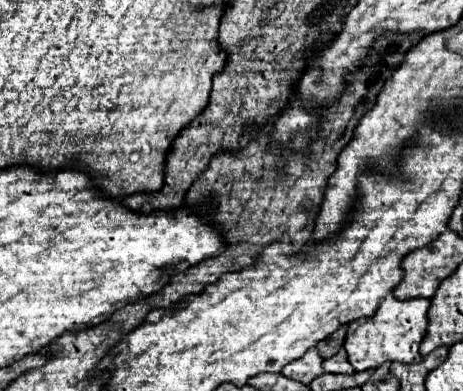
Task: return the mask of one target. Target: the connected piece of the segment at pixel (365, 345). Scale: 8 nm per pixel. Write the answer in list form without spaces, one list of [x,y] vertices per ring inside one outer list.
[[[389,292],[385,300],[381,302],[379,310],[371,318],[361,318],[355,320],[347,326],[347,336],[345,336],[345,350],[349,354],[349,362],[357,372],[377,368],[383,362],[405,362],[405,364],[415,364],[423,356],[419,354],[419,344],[427,332],[427,310],[431,302],[413,298],[413,300],[395,300],[393,294]]]

